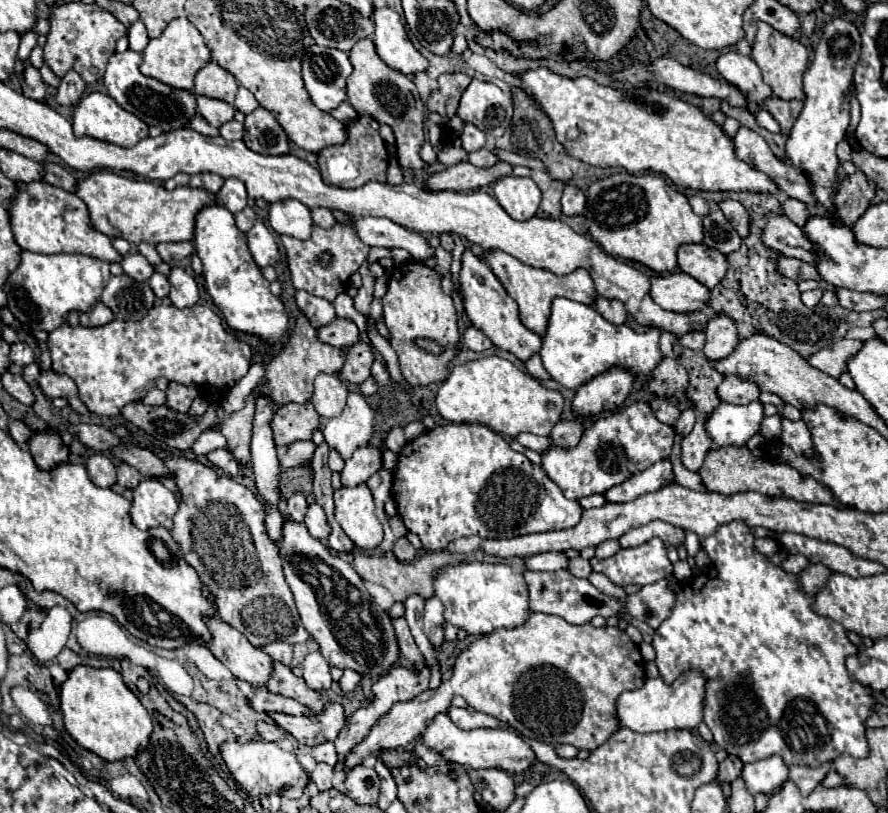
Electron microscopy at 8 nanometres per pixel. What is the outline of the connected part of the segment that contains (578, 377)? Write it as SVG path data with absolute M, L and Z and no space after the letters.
M554 298L548 330L542 336L540 356L550 376L572 390L614 366L626 368L630 374L636 376L636 380L646 384L652 378L654 368L664 358L664 354L658 348L658 338L658 328L650 328L646 334L636 334L624 324L616 326L606 322L592 306L572 302L568 298Z

